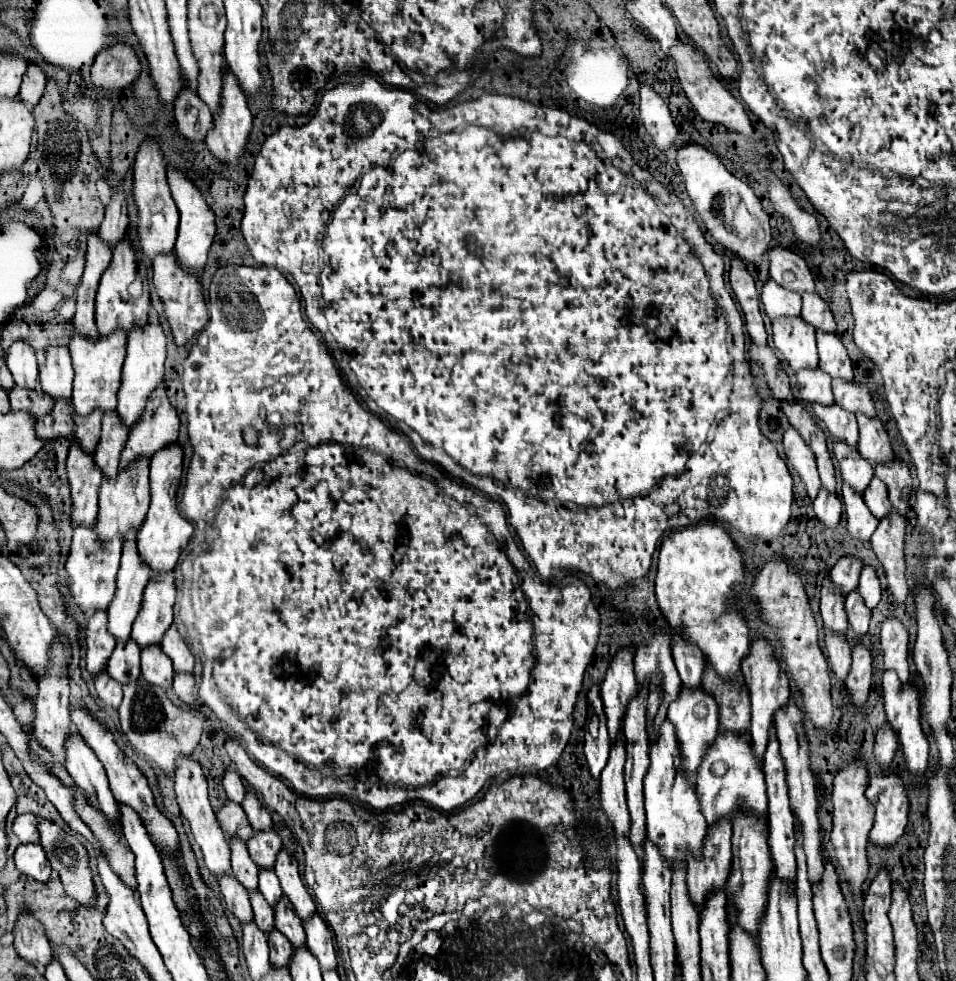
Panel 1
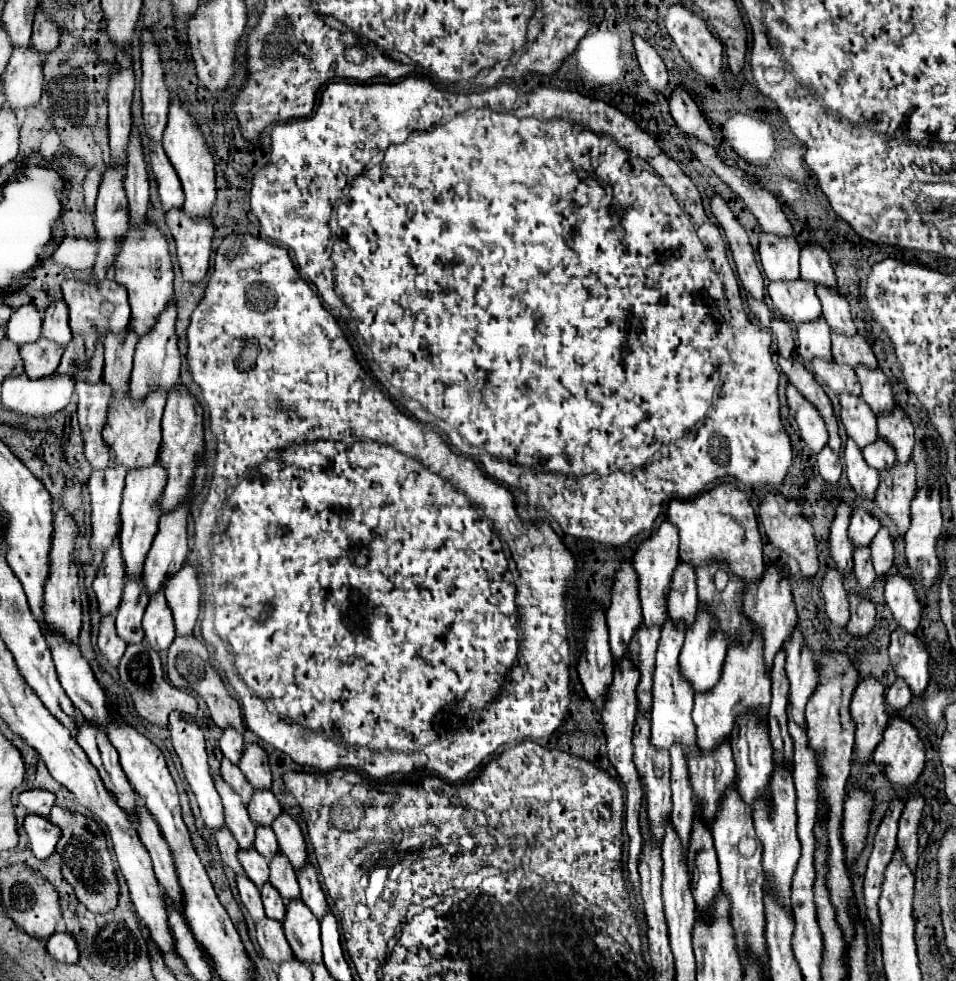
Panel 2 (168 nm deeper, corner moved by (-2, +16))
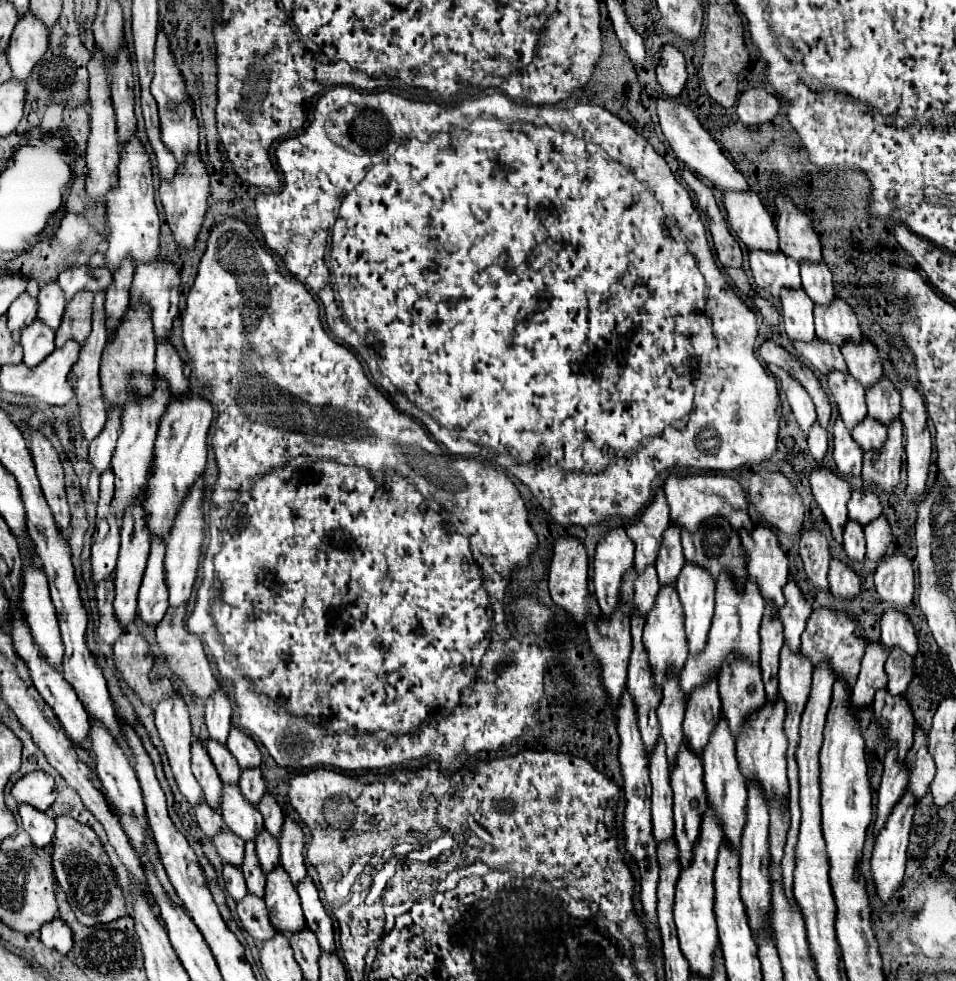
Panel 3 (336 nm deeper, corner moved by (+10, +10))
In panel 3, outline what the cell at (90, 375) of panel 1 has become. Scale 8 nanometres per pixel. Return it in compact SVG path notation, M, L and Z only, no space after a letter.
M90 266L72 268L58 276L58 284L66 296L66 300L72 300L80 290L90 290L94 294L106 292L112 284L112 272L108 268L92 270Z

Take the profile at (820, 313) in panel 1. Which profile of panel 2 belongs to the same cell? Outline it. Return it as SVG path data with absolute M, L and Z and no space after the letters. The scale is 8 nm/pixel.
M804 242L800 252L800 278L824 286L836 286L836 274L830 264L830 256L822 246Z

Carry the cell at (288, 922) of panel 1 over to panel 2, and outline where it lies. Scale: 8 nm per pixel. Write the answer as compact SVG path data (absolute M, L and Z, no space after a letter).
M278 850L276 856L270 858L270 884L282 894L284 900L300 898L300 888L296 880L296 870L292 868L290 860Z

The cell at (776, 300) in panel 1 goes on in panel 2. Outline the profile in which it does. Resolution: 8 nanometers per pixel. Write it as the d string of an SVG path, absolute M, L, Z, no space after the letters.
M760 232L758 254L768 280L794 280L800 276L800 242L796 240L796 236L776 236L770 232Z

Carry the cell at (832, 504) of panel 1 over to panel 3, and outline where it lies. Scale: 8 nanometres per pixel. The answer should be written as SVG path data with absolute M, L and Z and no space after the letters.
M816 422L808 434L808 448L810 448L810 454L812 458L822 464L824 462L824 456L826 456L826 450L828 450L828 434L824 432L824 428L820 428L820 424Z

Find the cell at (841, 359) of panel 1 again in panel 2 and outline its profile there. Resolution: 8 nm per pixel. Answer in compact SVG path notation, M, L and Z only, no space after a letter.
M816 284L816 294L822 302L822 314L826 316L828 326L834 332L842 332L842 334L854 334L856 326L850 314L850 304L848 300L836 290L836 288L826 288Z

